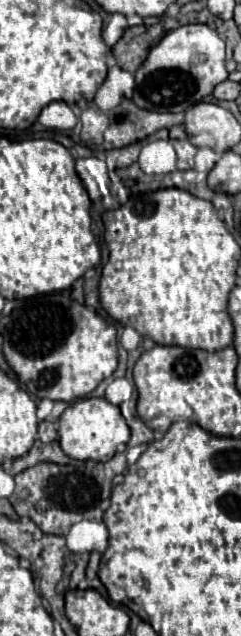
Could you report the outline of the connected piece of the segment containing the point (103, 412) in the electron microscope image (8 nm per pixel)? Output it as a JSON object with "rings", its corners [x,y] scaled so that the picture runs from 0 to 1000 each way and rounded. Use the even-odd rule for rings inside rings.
{"rings":[[[361,624],[361,627],[328,627],[311,634],[295,634],[253,659],[245,659],[245,697],[253,706],[303,719],[303,722],[336,722],[336,725],[452,725],[477,712],[485,703],[535,693],[535,668],[519,665],[494,640],[477,640],[469,634],[444,634],[436,626]]]}

